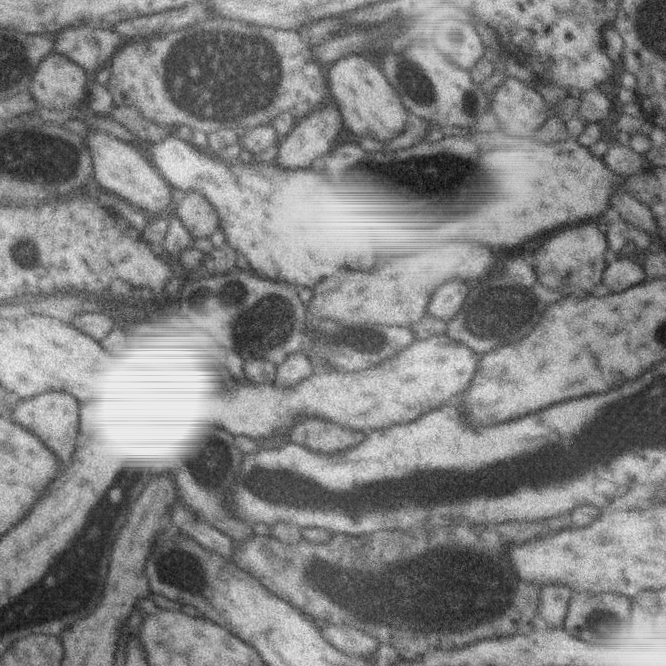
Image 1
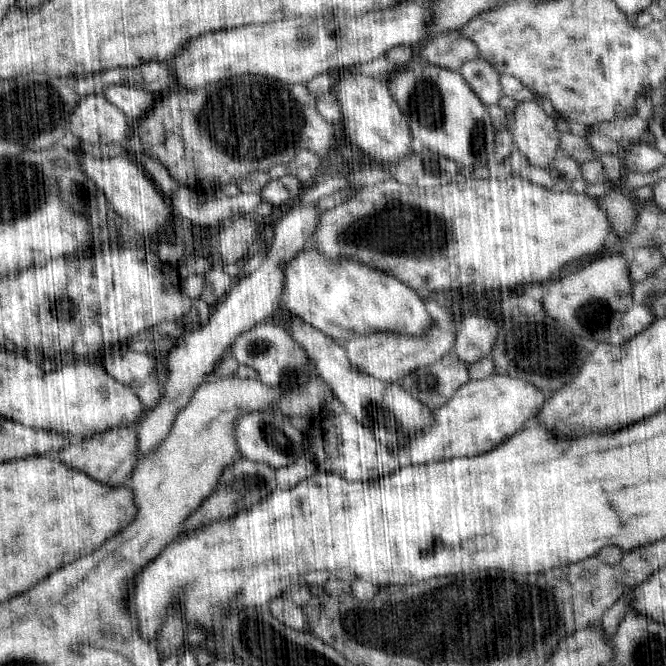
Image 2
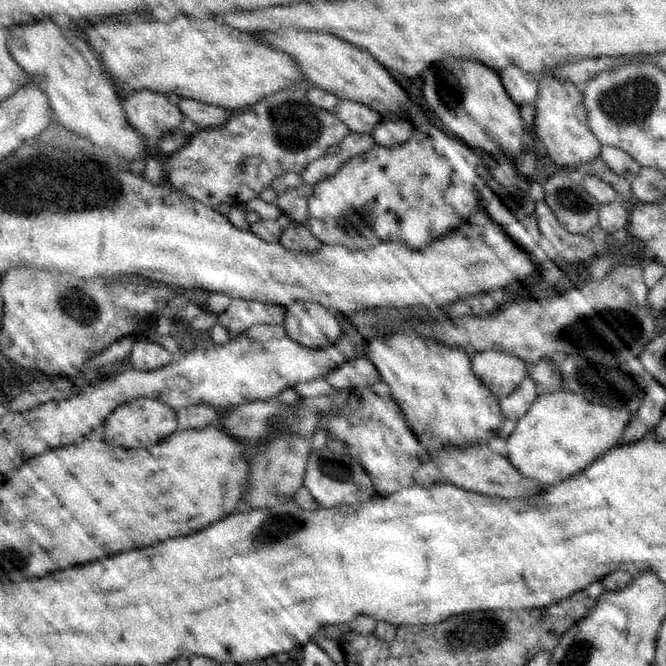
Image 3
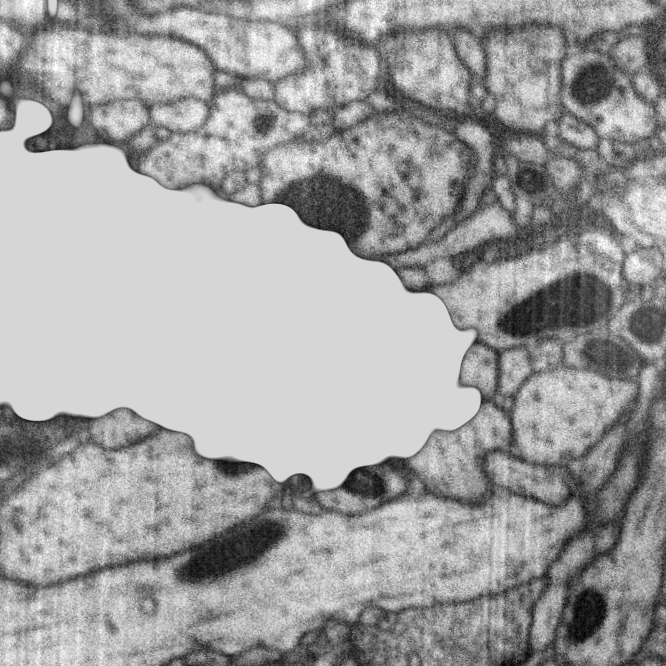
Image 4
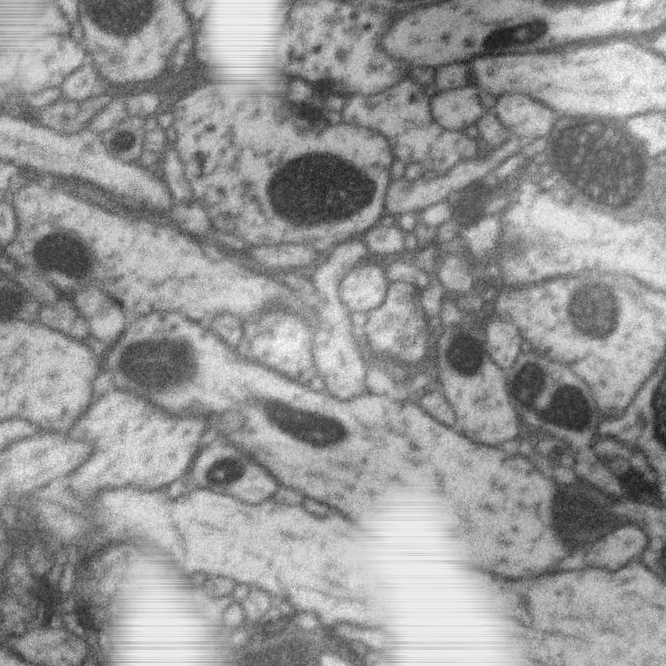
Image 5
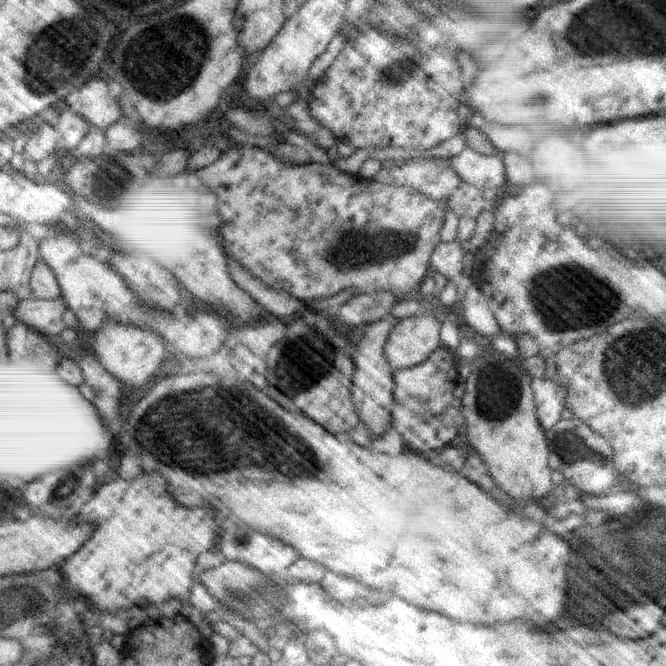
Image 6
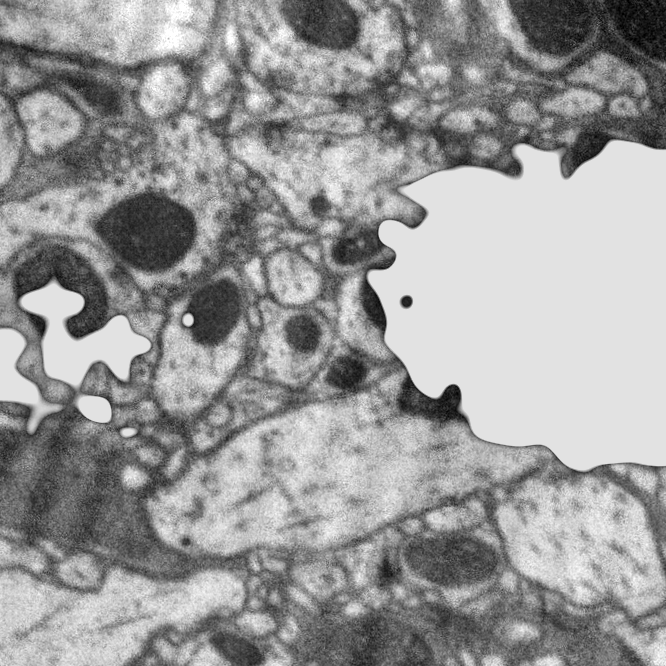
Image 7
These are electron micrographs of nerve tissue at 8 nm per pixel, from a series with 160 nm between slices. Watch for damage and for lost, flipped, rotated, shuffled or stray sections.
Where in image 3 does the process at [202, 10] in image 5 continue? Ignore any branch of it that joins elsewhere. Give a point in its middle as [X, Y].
[522, 87]

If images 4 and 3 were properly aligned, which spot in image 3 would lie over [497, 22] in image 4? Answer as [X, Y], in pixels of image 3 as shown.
[541, 43]

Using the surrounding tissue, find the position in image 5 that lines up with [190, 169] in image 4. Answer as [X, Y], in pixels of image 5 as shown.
[452, 163]

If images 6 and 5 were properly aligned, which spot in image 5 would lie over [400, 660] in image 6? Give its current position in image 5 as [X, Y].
[363, 601]

